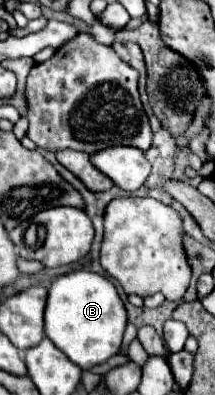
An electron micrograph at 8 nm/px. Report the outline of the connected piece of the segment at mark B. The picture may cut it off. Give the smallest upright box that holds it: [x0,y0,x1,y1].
[44,270,128,370]

